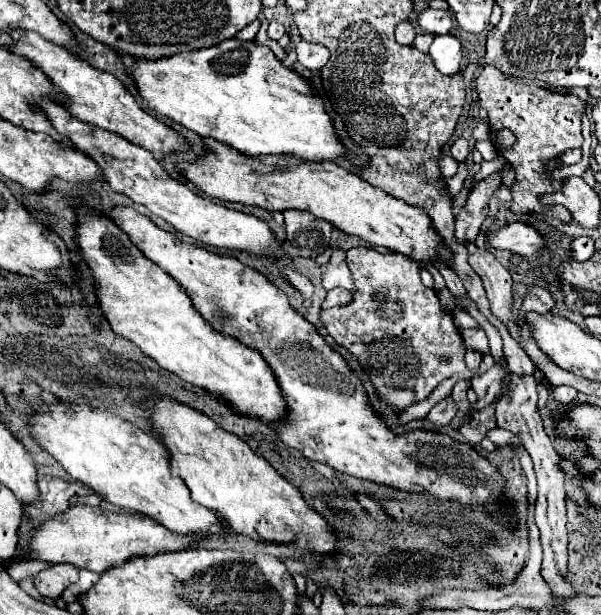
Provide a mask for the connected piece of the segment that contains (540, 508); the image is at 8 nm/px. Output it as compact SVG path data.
M511 375L509 383L509 399L501 397L495 409L497 427L507 429L515 433L527 453L533 459L535 473L537 473L538 496L535 503L535 523L541 533L541 545L543 545L543 565L541 575L551 587L551 591L559 597L571 597L575 595L573 585L565 581L565 569L567 569L567 527L565 527L565 473L561 471L561 457L553 447L553 441L543 429L541 415L537 413L537 385L531 377L517 377Z

